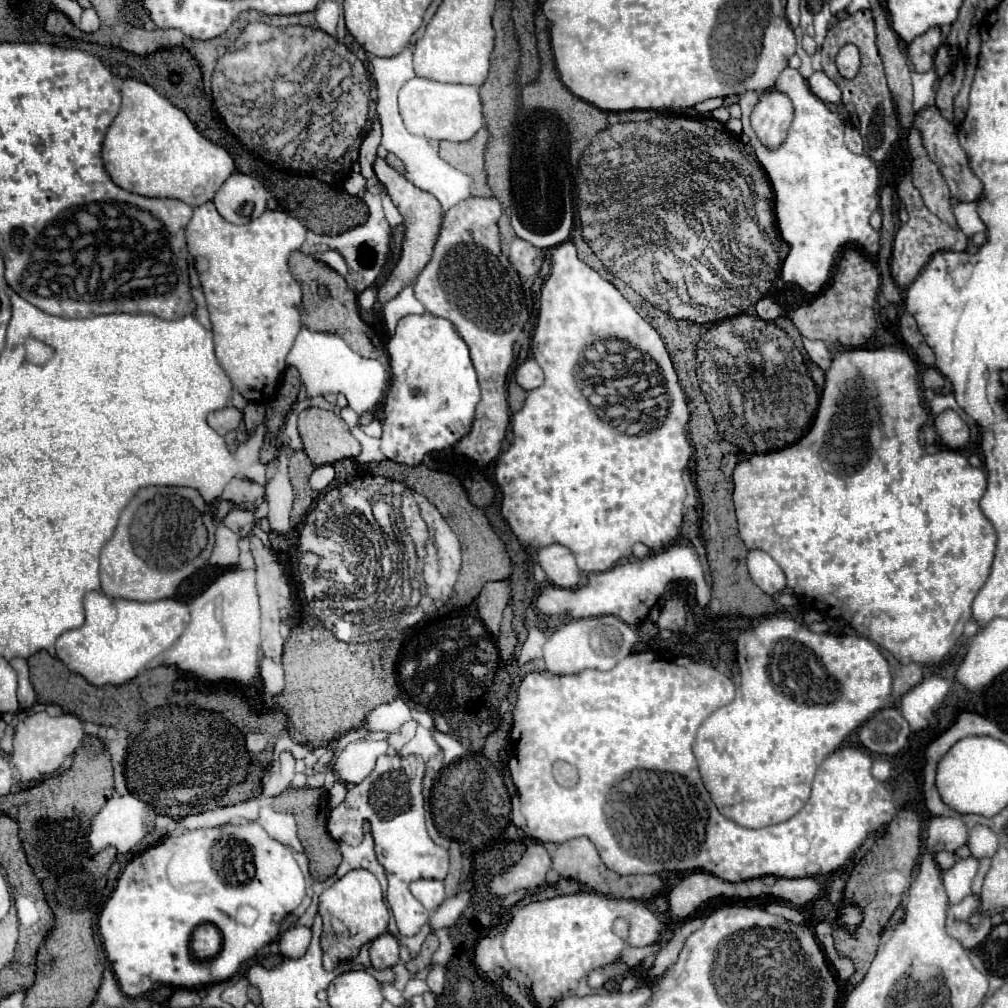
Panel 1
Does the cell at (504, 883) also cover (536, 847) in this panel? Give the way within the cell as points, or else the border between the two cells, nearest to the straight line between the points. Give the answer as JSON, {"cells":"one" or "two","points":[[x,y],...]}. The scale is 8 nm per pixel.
{"cells":"one","points":[[524,868]]}

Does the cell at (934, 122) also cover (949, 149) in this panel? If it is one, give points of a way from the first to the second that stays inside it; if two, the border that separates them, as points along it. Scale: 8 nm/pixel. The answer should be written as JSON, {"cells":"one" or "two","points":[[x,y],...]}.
{"cells":"one","points":[[940,135]]}

